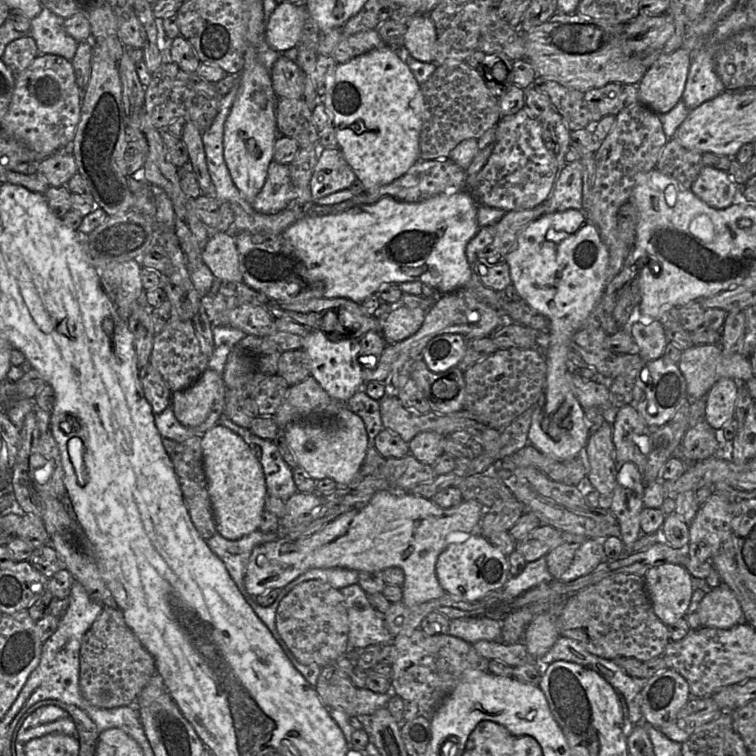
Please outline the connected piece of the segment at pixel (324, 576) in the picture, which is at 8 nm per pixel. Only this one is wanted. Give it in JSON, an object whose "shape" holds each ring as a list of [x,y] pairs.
{"shape":[[[341,567],[312,568],[289,582],[284,588],[281,588],[276,600],[272,604],[275,604],[278,599],[283,599],[283,596],[287,595],[295,586],[308,580],[320,580],[334,588],[341,589],[358,583],[358,576],[359,572],[353,569]]]}

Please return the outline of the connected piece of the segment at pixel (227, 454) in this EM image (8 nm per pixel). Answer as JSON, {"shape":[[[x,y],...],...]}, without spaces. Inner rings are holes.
{"shape":[[[218,424],[203,435],[201,446],[217,533],[237,540],[258,530],[268,495],[260,460],[241,436]]]}

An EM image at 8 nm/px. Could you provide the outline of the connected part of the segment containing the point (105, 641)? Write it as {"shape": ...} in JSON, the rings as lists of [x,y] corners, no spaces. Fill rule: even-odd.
{"shape":[[[103,608],[83,636],[79,659],[80,692],[91,705],[102,709],[134,705],[142,689],[156,673],[153,657],[147,652],[133,631],[128,627],[121,611],[117,608]]]}

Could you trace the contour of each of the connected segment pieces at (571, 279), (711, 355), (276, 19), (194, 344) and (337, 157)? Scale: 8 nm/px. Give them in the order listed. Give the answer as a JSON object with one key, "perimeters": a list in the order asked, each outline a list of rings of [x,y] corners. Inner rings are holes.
{"perimeters":[[[[567,209],[530,222],[520,232],[506,263],[521,298],[549,321],[549,344],[542,351],[546,381],[532,414],[528,443],[551,458],[567,460],[585,448],[590,436],[584,409],[567,381],[567,371],[575,373],[577,368],[567,355],[572,336],[582,328],[606,288],[608,249],[584,211]]],[[[717,344],[684,350],[677,365],[685,378],[687,395],[692,398],[705,396],[721,378],[745,383],[752,377],[749,358],[739,353],[724,354]]],[[[294,3],[277,5],[266,25],[266,41],[279,53],[298,46],[303,31],[303,12]]],[[[169,318],[164,328],[153,340],[150,363],[160,373],[171,392],[191,386],[208,368],[209,358],[202,352],[192,320]]],[[[339,148],[324,149],[317,161],[310,182],[314,200],[349,189],[357,177]]]]}

